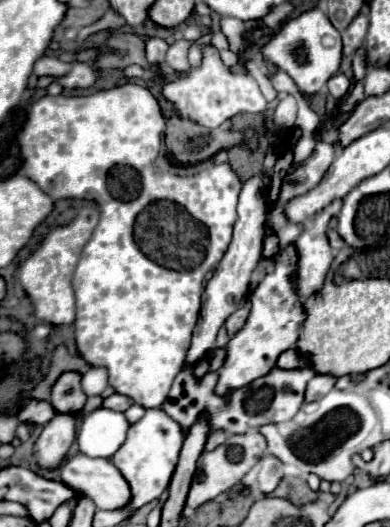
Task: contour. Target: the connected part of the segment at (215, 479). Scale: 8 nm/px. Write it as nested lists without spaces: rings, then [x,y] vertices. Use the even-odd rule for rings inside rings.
[[[249,431],[249,433],[243,433],[243,435],[231,435],[223,445],[219,445],[213,451],[207,451],[201,457],[199,471],[193,477],[193,483],[191,483],[191,489],[189,489],[185,505],[197,509],[199,505],[203,505],[207,501],[213,501],[221,493],[229,491],[259,461],[259,457],[265,453],[265,447],[267,447],[265,437],[261,433],[257,433],[257,431]]]

